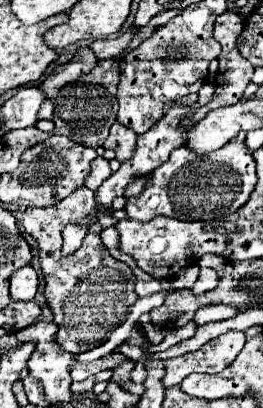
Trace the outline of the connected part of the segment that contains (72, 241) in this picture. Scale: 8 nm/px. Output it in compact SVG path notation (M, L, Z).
M75 224L65 226L65 230L63 230L63 240L65 240L63 254L73 254L79 248L79 244L83 242L85 234L87 234L87 226L75 226Z

